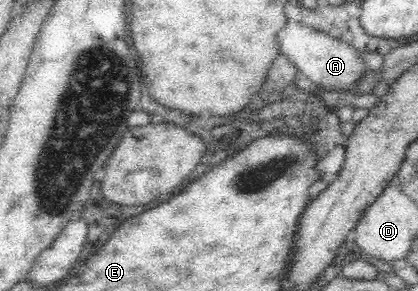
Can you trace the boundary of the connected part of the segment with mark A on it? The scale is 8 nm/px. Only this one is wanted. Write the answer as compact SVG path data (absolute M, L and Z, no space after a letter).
M288 23L286 27L280 29L275 36L279 45L279 55L286 57L294 66L300 77L304 77L314 84L328 90L329 92L354 89L356 84L363 80L363 75L368 70L363 62L363 54L353 49L347 42L339 38L329 37L326 33L317 31L312 27L300 27L298 23Z

